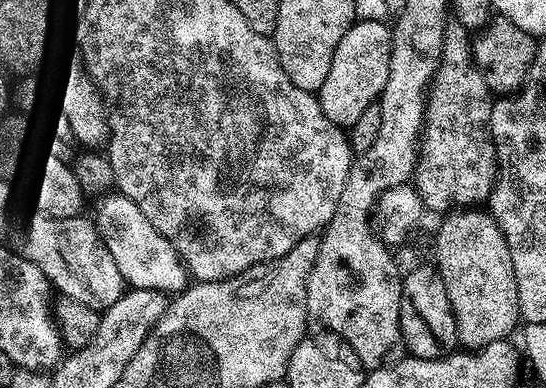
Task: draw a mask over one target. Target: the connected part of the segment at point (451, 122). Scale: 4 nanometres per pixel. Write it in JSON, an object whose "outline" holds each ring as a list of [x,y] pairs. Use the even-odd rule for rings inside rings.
{"outline":[[[471,68],[461,81],[447,77],[444,71],[438,72],[427,94],[414,188],[420,194],[423,208],[437,209],[440,215],[453,207],[476,207],[487,202],[497,181],[495,147],[485,140],[493,102],[479,68]]]}

